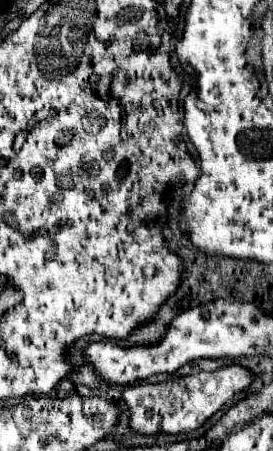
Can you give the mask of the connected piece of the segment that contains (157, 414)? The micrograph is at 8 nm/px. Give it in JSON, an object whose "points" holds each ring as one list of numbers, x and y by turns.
{"points":[[226,366,214,372,196,372,182,378,166,382,142,382,136,386,126,386,122,390,122,400,128,406,130,428,138,434,178,434,186,430,196,430,214,412,218,412,228,400,252,384,252,372,242,366]]}

